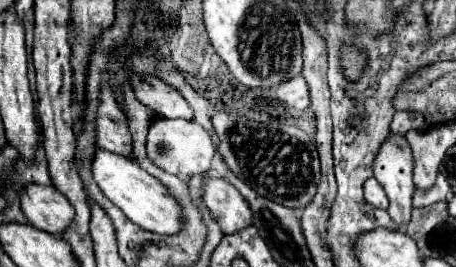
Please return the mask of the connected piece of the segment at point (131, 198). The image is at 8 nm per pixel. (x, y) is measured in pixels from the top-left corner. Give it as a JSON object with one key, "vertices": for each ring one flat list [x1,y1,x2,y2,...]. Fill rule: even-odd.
{"vertices":[[96,147,94,159,92,159,92,177,104,197,108,197,116,207,120,207,130,221,140,225,146,231,158,233,158,235,174,235,180,229,180,207,174,201,174,197,166,191,166,187,154,179,150,173,146,173,138,163,132,159,126,159,124,155,114,155,112,151]]}

